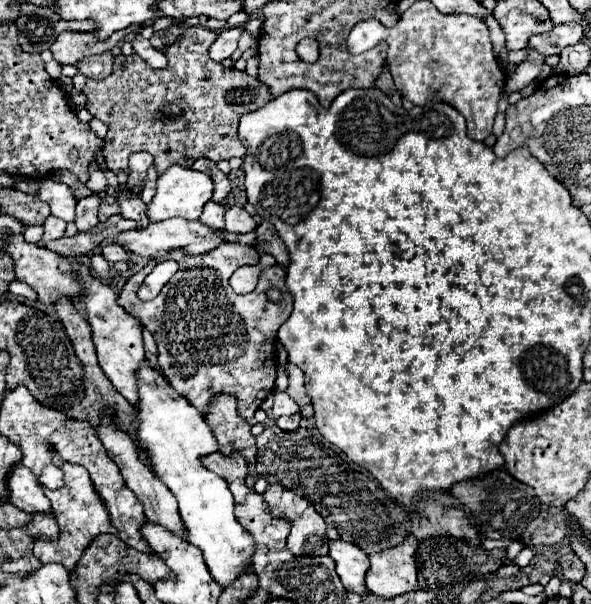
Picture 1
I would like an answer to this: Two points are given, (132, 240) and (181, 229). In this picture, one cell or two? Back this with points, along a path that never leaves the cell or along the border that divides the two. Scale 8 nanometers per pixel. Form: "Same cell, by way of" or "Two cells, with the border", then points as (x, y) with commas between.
Same cell, by way of (181, 235)

